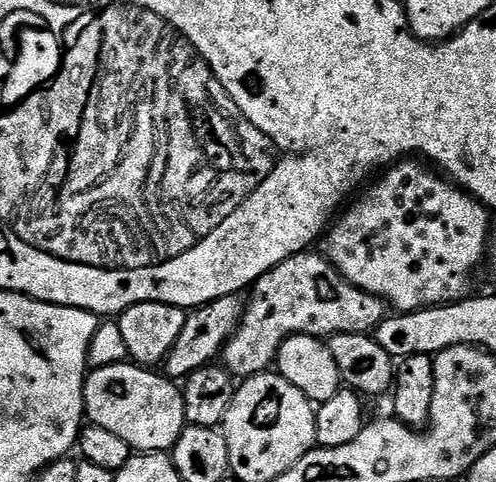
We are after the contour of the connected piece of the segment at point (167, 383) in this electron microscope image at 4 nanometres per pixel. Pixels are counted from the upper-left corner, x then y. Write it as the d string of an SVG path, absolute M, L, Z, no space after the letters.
M131 361L92 370L85 377L84 408L91 425L122 436L122 440L136 452L171 451L186 425L181 387L163 373Z

